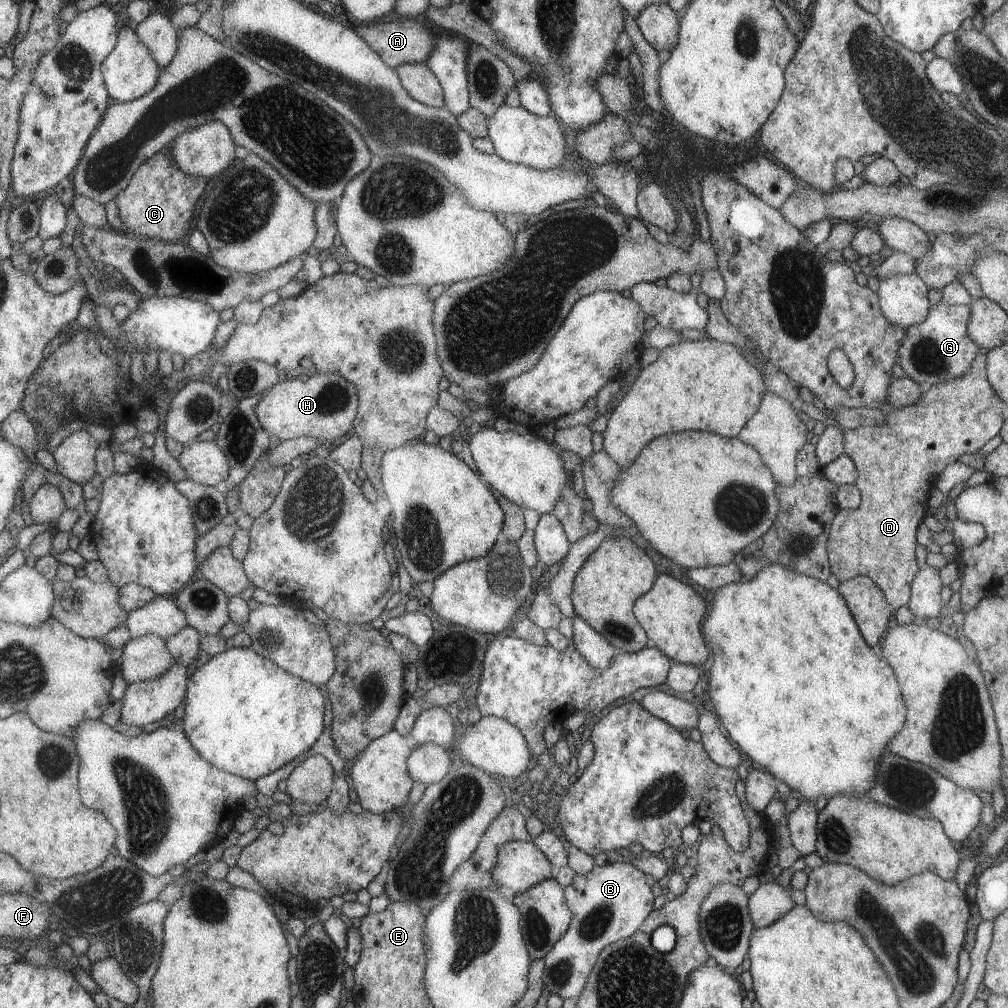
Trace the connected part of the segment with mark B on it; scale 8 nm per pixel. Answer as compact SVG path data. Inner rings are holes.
M616 861L603 863L601 866L593 865L587 874L575 875L571 884L564 887L564 898L572 912L571 922L565 934L557 940L552 950L544 956L543 989L546 994L557 994L562 1000L565 998L578 998L588 980L589 971L596 962L597 955L608 946L632 935L640 927L648 914L653 910L654 896L649 886L643 880L640 869L633 865Z

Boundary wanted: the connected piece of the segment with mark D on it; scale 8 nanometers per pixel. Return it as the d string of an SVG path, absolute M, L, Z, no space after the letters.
M980 348L980 354L973 360L969 372L965 372L965 376L959 380L924 386L923 394L915 404L896 407L885 415L885 422L881 426L858 426L843 430L844 453L852 457L859 473L854 484L860 492L860 503L853 510L838 510L830 522L826 553L830 572L837 580L844 581L857 575L868 576L880 587L884 599L894 609L906 606L909 582L917 575L917 564L913 560L915 530L925 516L927 492L949 463L957 461L961 454L979 450L989 438L999 434L1003 422L1001 408L1001 399L988 381L987 351Z

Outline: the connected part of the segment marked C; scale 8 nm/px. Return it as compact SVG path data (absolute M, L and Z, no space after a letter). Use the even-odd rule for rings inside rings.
M171 146L163 147L137 167L131 182L114 199L119 209L120 220L125 226L124 232L143 239L156 239L169 243L185 240L193 216L195 202L205 190L205 178L193 178L177 168Z

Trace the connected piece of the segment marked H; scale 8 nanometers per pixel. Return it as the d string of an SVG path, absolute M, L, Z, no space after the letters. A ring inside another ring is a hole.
M317 372L308 374L307 380L290 379L274 384L267 390L266 395L258 398L258 402L253 406L255 418L259 421L261 428L267 434L270 434L273 442L306 436L307 438L315 438L315 440L322 440L327 443L334 438L343 436L351 428L351 422L356 418L358 397L357 389L351 382L343 378L343 376L339 376L339 374Z

